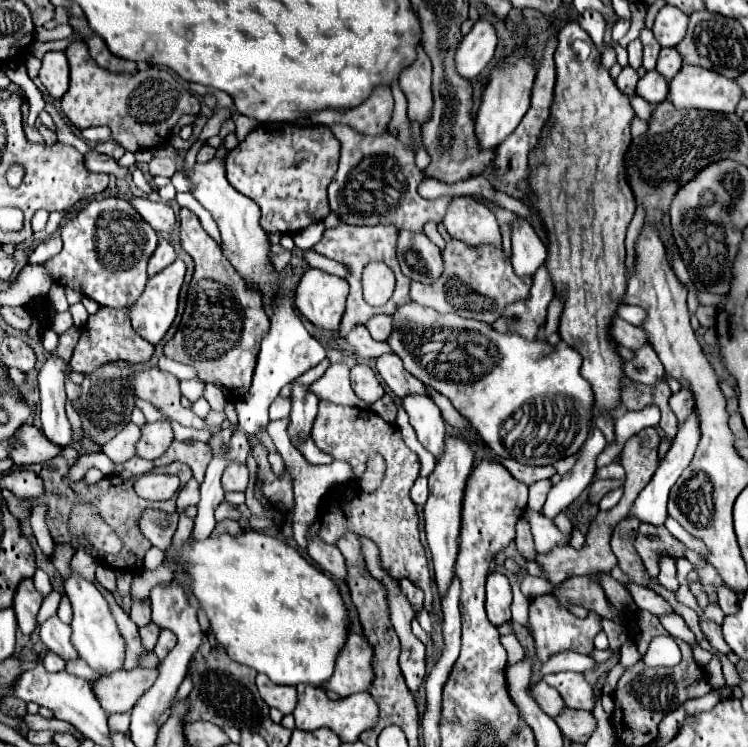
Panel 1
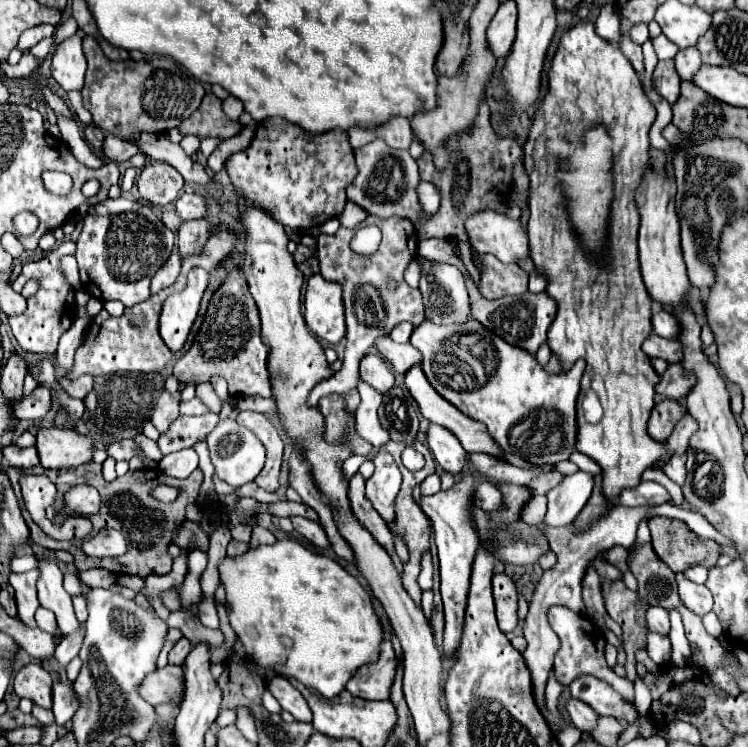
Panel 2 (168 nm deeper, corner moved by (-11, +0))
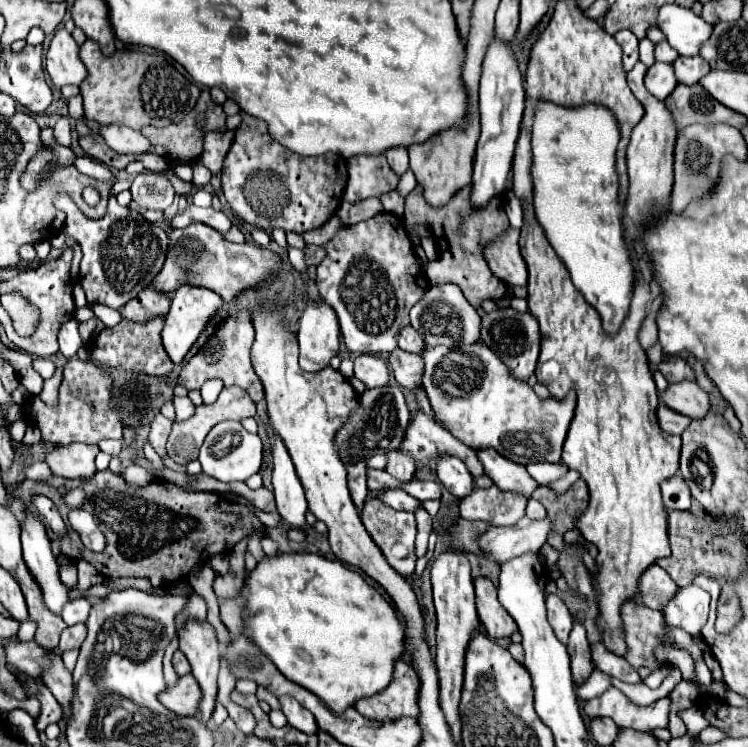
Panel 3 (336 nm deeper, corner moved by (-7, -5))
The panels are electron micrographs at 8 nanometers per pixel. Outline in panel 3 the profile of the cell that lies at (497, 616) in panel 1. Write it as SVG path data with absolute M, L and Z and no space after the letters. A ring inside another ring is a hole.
M475 578L477 614L489 638L505 638L517 630L515 620L497 600L497 588L489 578Z

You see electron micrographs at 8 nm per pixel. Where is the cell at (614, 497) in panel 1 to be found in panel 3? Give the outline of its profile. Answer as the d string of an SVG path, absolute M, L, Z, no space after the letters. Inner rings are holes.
M679 476L665 480L661 484L661 494L665 510L689 510L691 506L691 492L687 484L683 484L683 478Z

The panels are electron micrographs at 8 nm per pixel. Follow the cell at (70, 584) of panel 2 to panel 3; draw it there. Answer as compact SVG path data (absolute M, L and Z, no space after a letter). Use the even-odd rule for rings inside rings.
M85 560L77 562L77 570L79 570L79 574L77 574L77 586L73 586L73 588L79 590L79 592L85 592L89 586L103 582L101 574L91 564L87 564Z

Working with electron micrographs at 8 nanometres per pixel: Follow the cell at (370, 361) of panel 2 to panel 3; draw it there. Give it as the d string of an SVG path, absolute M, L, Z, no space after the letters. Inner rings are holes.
M363 354L355 358L355 378L361 380L367 388L381 388L389 382L389 370L381 358Z

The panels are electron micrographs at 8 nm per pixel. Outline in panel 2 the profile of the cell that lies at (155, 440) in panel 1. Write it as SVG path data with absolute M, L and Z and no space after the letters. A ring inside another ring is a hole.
M205 413L201 417L177 417L169 431L163 433L159 437L159 449L163 451L163 455L167 453L175 453L187 447L193 447L197 441L203 441L211 429L217 425L217 421L221 419L219 413Z

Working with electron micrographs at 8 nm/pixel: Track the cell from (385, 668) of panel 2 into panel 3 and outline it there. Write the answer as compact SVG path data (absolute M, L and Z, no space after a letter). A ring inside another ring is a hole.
M397 660L391 684L383 692L377 692L375 696L357 700L355 708L363 712L363 716L379 722L397 720L401 716L415 718L419 714L419 708L415 704L417 694L419 694L419 678L415 670L407 662Z

